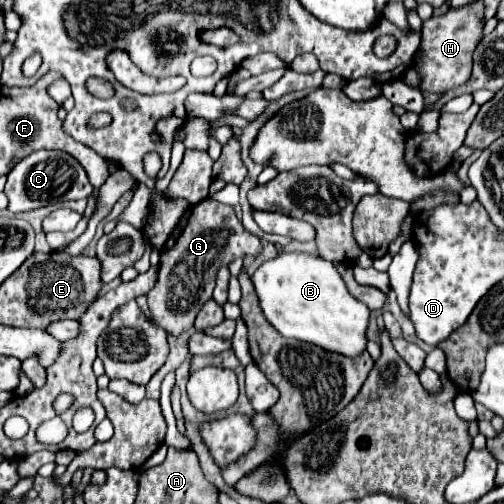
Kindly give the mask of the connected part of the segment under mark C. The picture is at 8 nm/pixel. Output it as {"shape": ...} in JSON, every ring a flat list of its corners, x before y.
{"shape":[[41,149,41,151,33,151,31,155,23,157,7,175,7,183,5,183,5,195,9,199,7,211,11,213,21,213,21,211,31,211,31,209,39,209,45,207,49,203,57,203,57,201,71,201,71,199,85,199,89,197,93,191,81,163,71,157,65,151,49,151,49,149]]}

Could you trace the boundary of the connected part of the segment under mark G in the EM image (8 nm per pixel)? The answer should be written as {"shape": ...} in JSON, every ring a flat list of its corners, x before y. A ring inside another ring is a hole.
{"shape":[[213,197,193,205,185,211,171,237,161,249,159,277,155,287,147,293,147,303,151,317,149,321,165,329,169,335,179,337,193,327,193,321,205,301,213,297,213,285,217,271,223,265,243,259,247,255,259,257,263,245,259,237,245,231,241,221,235,217,233,207,215,201]]}

